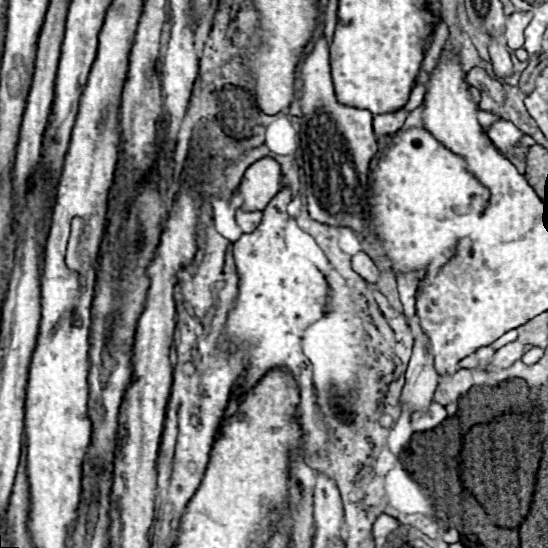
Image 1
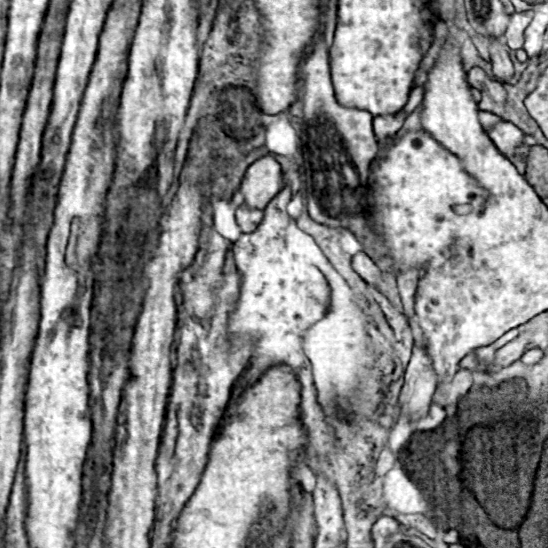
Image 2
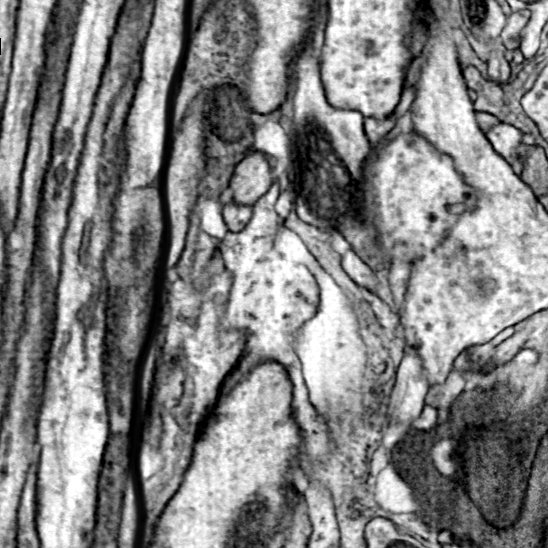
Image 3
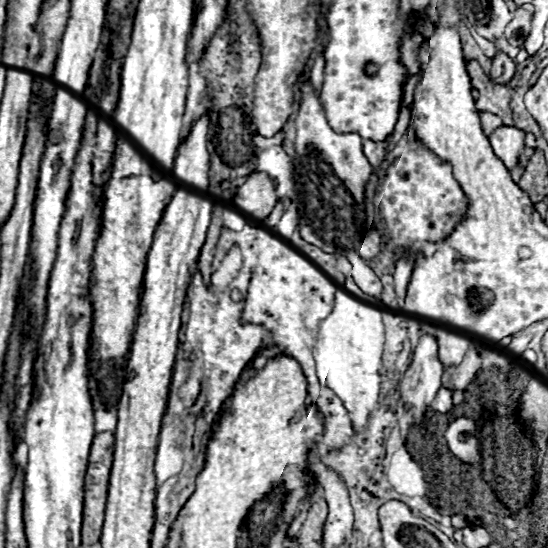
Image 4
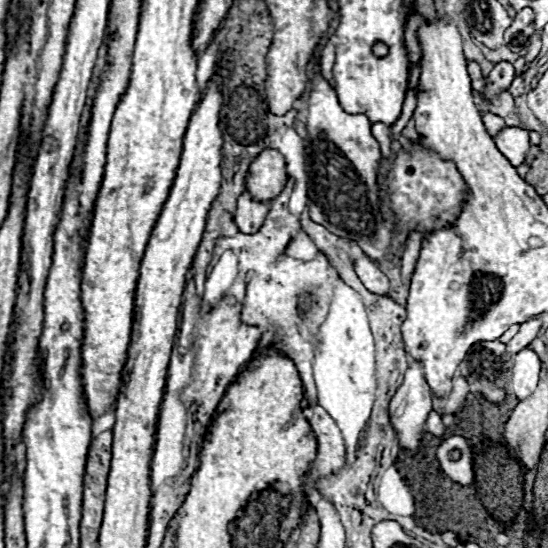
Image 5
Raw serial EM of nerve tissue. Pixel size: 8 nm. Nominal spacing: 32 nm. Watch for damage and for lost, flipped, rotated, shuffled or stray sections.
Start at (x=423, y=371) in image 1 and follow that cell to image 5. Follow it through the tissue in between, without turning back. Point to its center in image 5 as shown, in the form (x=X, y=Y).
(x=409, y=408)

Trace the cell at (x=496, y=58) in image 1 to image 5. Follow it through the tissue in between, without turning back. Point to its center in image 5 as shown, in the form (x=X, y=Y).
(x=503, y=75)

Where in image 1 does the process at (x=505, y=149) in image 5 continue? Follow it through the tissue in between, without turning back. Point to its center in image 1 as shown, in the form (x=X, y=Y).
(x=503, y=133)

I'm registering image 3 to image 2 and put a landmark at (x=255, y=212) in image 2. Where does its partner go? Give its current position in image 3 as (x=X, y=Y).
(x=243, y=211)

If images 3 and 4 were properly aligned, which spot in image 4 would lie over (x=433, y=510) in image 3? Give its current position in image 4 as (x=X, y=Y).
(x=447, y=493)

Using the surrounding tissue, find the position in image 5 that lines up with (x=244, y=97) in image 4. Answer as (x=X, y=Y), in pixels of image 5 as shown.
(x=254, y=76)

